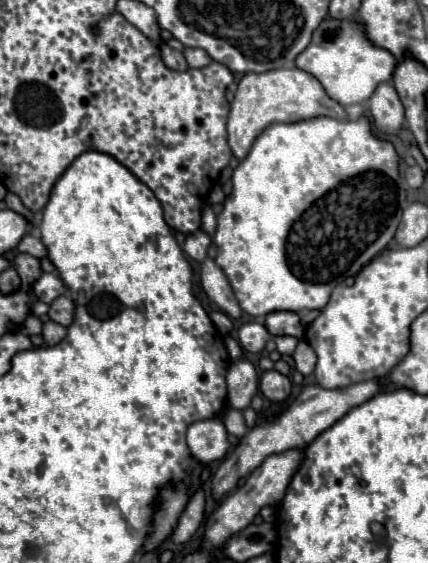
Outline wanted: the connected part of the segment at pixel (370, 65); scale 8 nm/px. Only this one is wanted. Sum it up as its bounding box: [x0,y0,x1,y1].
[295,17,399,105]

